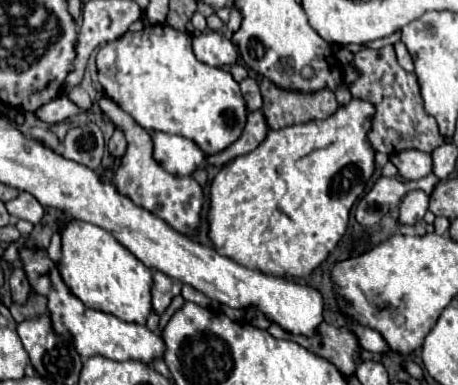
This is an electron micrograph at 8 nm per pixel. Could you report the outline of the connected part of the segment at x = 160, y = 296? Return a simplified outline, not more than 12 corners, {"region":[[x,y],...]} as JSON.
{"region":[[154,272],[152,310],[162,314],[182,282]]}

